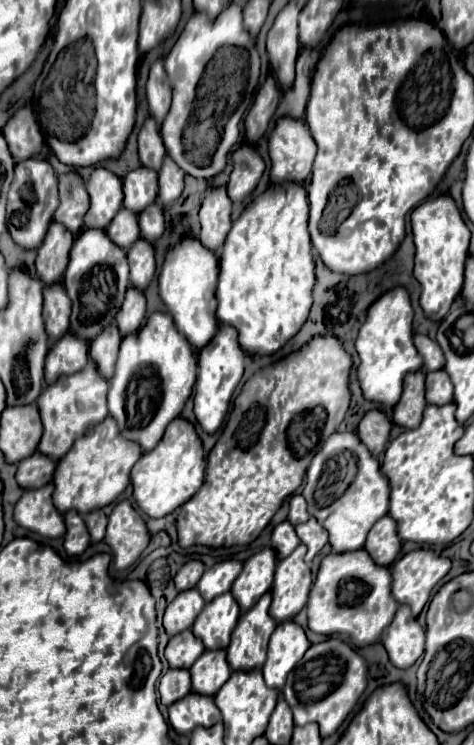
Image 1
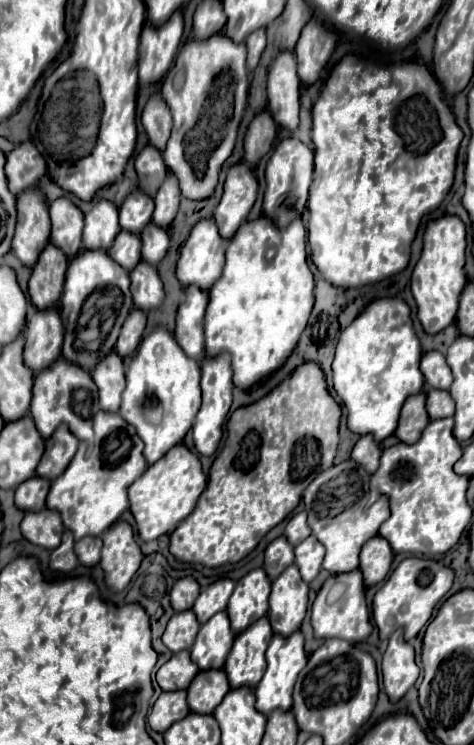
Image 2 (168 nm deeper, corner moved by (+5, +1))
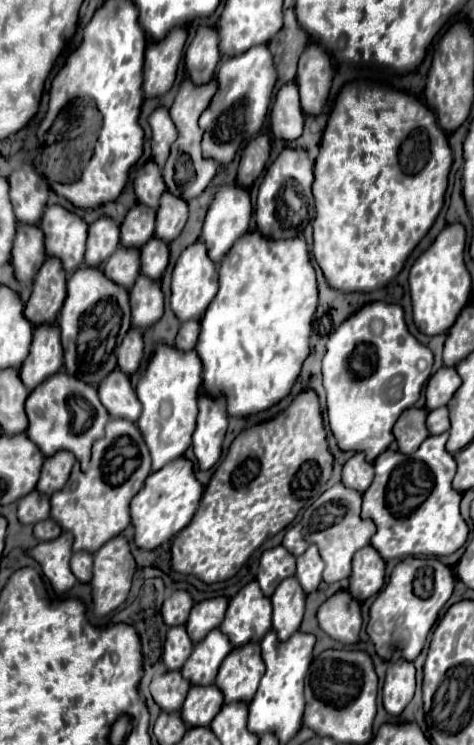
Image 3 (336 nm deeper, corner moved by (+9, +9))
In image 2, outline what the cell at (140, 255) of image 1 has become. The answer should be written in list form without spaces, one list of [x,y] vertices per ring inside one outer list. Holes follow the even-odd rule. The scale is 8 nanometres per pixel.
[[[141,260],[141,264],[137,264],[137,268],[133,268],[133,272],[129,272],[131,278],[131,294],[133,294],[133,302],[135,308],[143,308],[143,310],[151,310],[157,308],[163,300],[163,284],[157,276],[157,268],[145,260]]]

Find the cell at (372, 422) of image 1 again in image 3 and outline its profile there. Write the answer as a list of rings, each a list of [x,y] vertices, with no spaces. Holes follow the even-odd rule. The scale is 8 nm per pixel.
[[[355,454],[345,466],[343,466],[343,484],[351,490],[357,490],[359,494],[369,488],[373,482],[373,466],[365,460],[363,454]]]

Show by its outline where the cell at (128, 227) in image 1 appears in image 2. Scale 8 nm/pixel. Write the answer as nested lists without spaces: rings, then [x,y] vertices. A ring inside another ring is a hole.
[[[121,230],[117,234],[117,240],[113,242],[113,248],[109,248],[107,254],[125,270],[131,270],[141,260],[141,238],[129,236],[129,232]]]

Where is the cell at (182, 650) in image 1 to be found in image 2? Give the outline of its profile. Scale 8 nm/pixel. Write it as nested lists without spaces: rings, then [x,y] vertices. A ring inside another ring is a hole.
[[[187,650],[175,652],[157,670],[157,682],[163,690],[185,690],[197,672],[199,672],[199,668],[197,668],[197,664],[193,664]]]

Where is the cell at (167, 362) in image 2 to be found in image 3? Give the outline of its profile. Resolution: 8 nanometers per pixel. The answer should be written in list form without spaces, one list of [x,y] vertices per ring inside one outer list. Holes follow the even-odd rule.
[[[161,344],[155,348],[149,364],[143,368],[135,392],[143,406],[137,426],[149,446],[153,472],[157,472],[165,464],[181,458],[191,446],[191,436],[197,424],[197,400],[201,392],[201,360],[197,360],[193,350],[179,352],[173,346]]]

